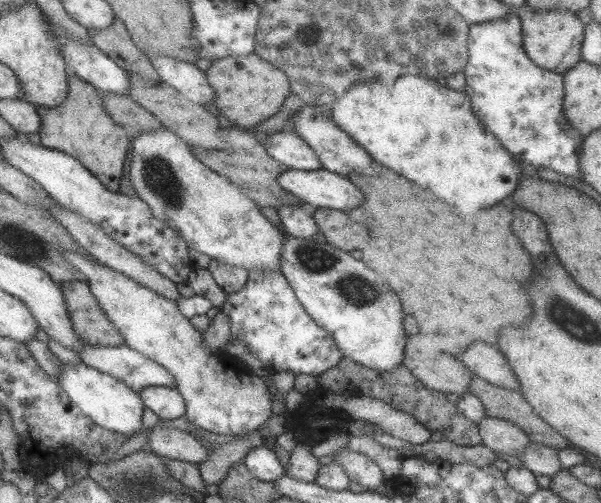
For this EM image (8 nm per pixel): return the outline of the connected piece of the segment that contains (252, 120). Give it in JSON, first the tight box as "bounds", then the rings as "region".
{"bounds":[203,52,291,130],"region":[[[255,52],[211,61],[203,73],[213,90],[213,105],[239,129],[251,130],[276,114],[284,98],[291,93],[288,77],[283,71],[262,60]]]}

